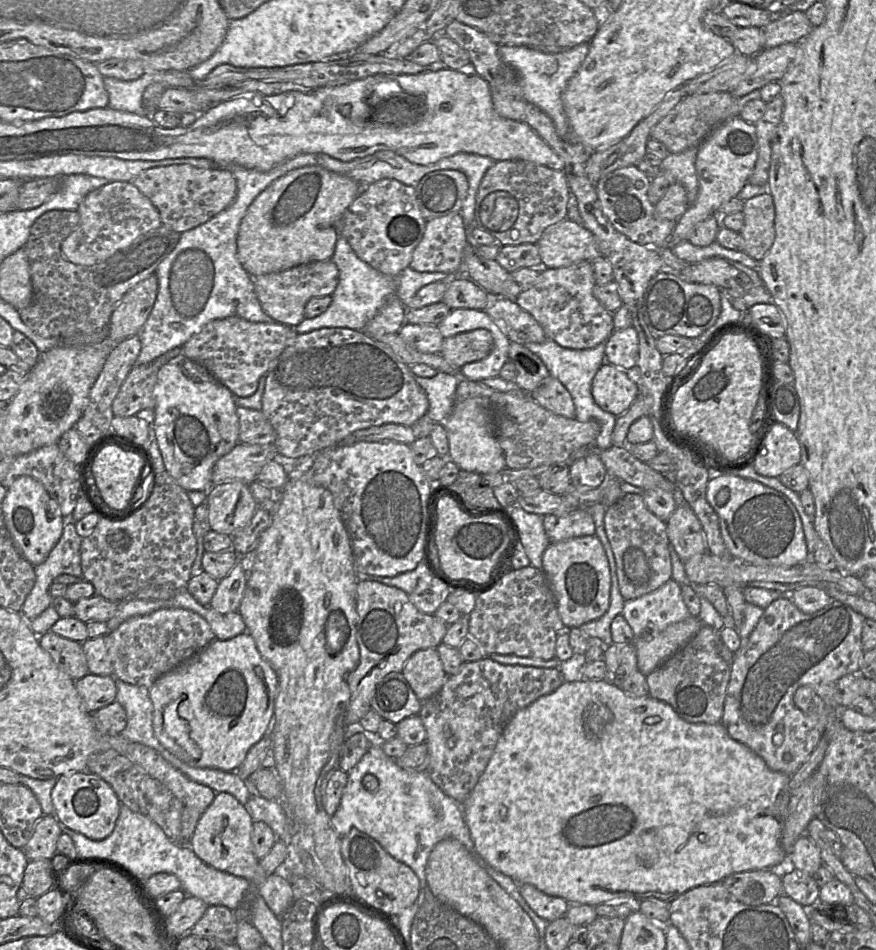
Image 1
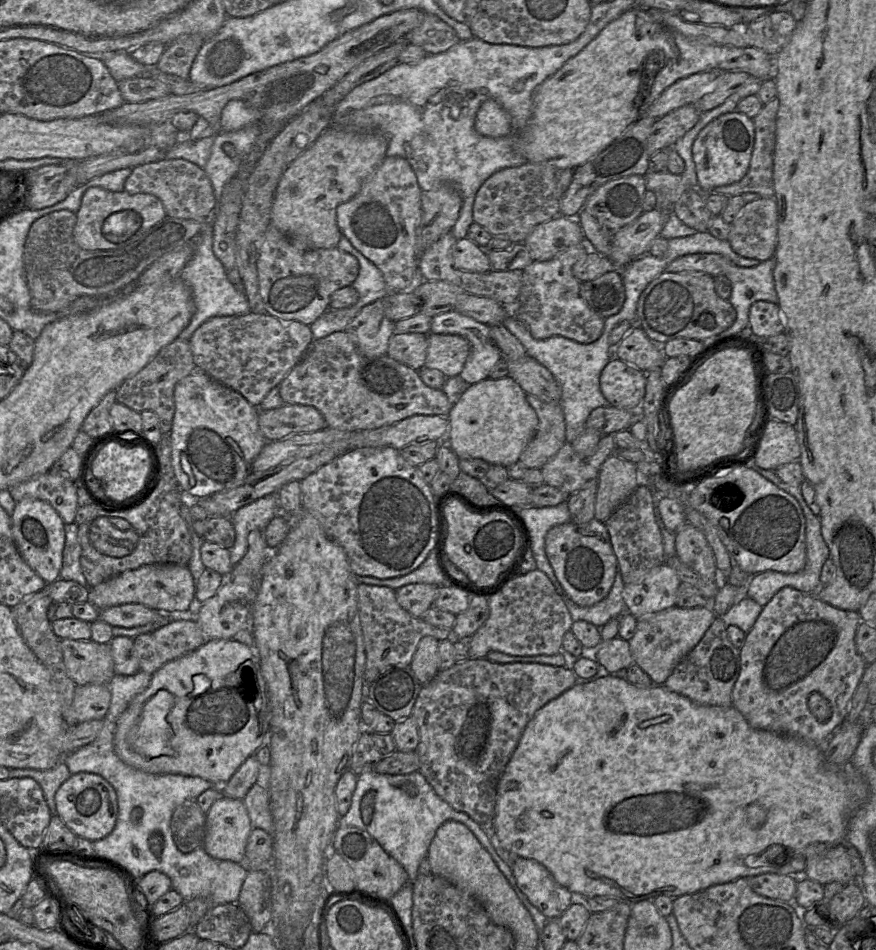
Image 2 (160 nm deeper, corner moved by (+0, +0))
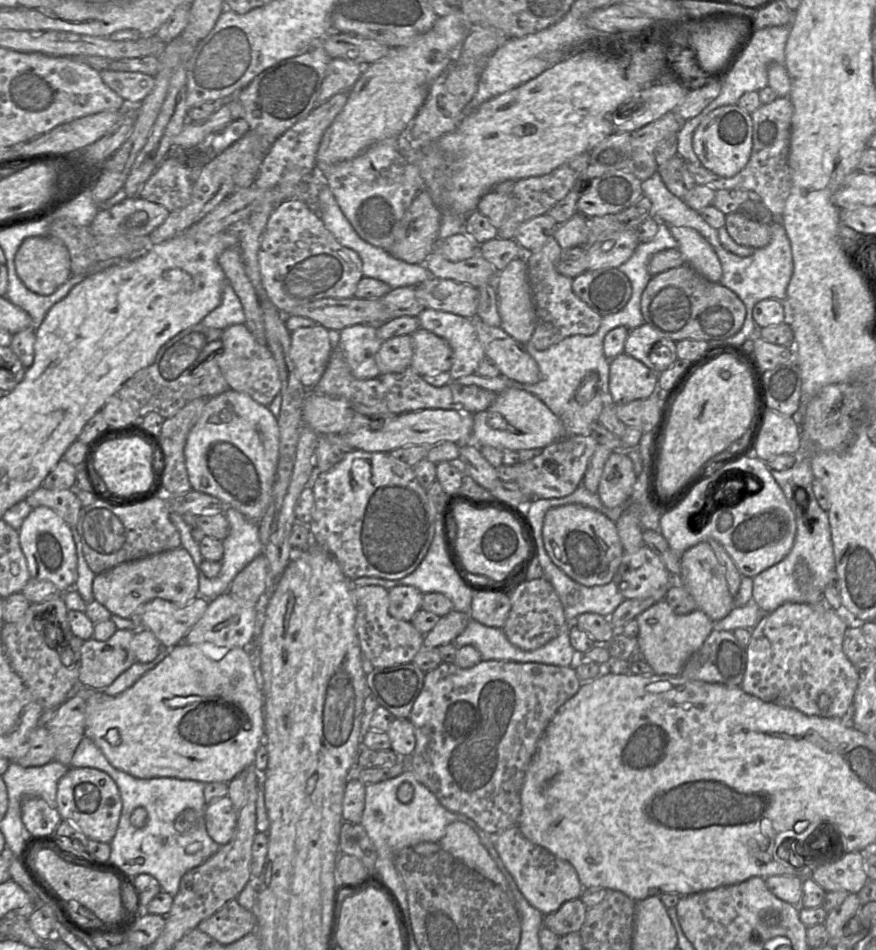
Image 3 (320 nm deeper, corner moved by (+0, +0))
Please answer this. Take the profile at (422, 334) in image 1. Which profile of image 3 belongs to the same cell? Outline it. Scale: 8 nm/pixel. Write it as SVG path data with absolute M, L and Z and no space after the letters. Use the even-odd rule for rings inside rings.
M402 335L383 341L376 364L380 374L398 373L410 367L413 356L411 335Z

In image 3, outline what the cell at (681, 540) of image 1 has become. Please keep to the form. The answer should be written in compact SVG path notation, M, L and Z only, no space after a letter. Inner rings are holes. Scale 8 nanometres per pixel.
M700 542L683 552L680 576L676 579L692 596L697 609L703 611L713 622L723 619L734 608L734 597L728 589L725 569L708 542Z

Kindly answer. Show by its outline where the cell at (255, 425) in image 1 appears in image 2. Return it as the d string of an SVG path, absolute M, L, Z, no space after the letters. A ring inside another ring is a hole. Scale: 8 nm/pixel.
M283 404L271 410L259 409L258 424L266 441L279 441L326 428L325 419L316 408L300 404Z

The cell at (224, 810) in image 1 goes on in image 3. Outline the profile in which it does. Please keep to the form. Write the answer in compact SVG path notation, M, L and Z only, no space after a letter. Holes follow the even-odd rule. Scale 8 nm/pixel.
M224 796L208 803L204 811L205 828L208 835L220 846L227 844L233 837L238 810L229 797Z

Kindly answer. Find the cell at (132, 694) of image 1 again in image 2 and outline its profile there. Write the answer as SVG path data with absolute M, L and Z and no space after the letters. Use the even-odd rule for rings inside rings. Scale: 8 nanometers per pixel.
M143 671L134 675L115 674L107 684L111 692L110 706L105 715L108 716L107 721L116 723L135 696L149 686L151 678L151 674Z

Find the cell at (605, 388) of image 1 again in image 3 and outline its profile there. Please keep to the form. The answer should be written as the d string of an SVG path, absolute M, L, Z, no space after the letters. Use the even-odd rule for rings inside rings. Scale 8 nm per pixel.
M622 353L610 360L609 399L613 404L627 404L634 400L646 399L658 391L658 374L632 356Z

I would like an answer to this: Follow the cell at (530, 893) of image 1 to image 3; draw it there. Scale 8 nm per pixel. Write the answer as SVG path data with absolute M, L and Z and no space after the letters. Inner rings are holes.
M518 826L502 831L495 848L525 899L544 916L557 911L565 902L581 896L584 887L573 865L529 841Z

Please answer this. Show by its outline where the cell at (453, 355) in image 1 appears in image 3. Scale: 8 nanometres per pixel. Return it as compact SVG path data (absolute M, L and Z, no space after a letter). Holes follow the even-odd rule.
M419 328L411 334L413 356L410 367L420 376L449 372L453 352L446 340Z

